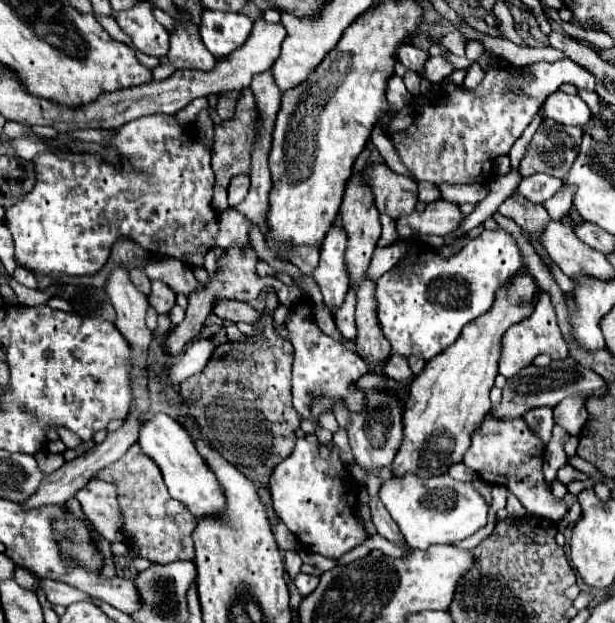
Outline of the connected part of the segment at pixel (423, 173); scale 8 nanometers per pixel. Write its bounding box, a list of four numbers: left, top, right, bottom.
[389,57,595,185]

